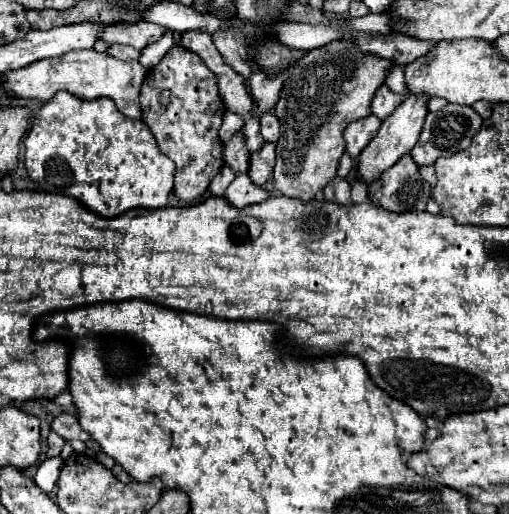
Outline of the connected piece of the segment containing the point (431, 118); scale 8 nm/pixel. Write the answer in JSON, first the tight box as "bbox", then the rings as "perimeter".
{"bbox":[410,104,482,164],"perimeter":[[[446,104],[446,108],[442,112],[426,116],[426,124],[422,128],[418,144],[412,148],[410,154],[416,164],[434,164],[434,160],[440,156],[450,156],[450,154],[464,150],[470,144],[472,136],[478,132],[480,124],[482,124],[482,118],[470,106]]]}

